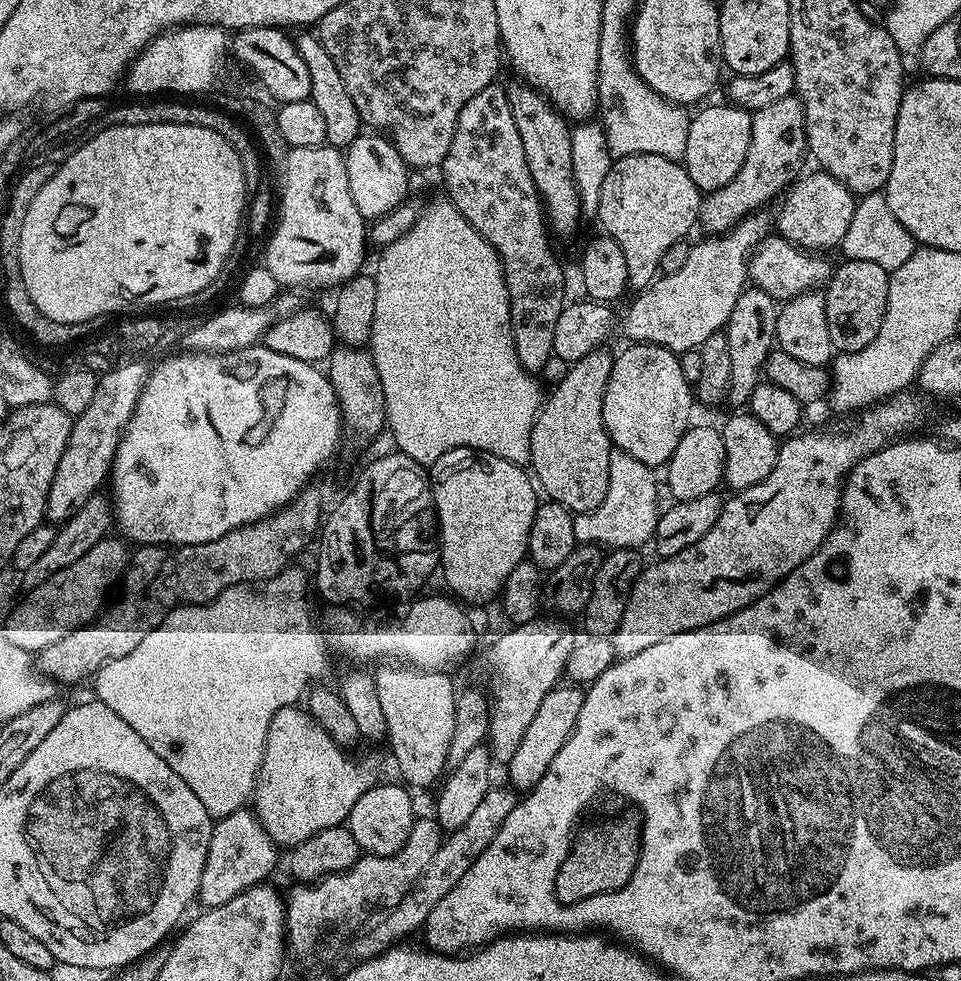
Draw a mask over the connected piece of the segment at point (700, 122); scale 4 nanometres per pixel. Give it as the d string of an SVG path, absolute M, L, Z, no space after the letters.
M731 102L712 103L705 103L699 109L701 112L691 117L686 152L682 159L694 186L698 186L704 194L717 192L730 182L730 178L734 178L734 174L738 174L738 170L742 170L742 162L746 162L746 154L750 150L752 129L752 112L749 109Z

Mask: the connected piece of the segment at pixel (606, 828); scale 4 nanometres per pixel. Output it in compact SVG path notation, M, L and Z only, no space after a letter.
M639 815L616 816L613 820L600 820L589 828L583 828L575 833L572 849L562 862L554 882L554 894L563 904L573 904L594 894L617 892L634 874L640 857L642 820Z

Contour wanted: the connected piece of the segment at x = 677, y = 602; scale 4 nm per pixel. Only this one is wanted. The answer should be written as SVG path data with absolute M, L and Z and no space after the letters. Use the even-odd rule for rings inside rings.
M895 392L885 400L857 411L851 418L836 418L829 428L821 432L801 431L787 437L779 445L774 470L770 470L762 482L739 489L732 497L727 497L723 510L718 514L718 522L714 522L714 526L710 526L710 530L706 530L694 546L673 556L657 559L657 564L649 563L640 573L638 582L634 582L630 602L626 602L626 614L622 614L618 630L611 635L617 657L638 654L662 642L662 638L670 638L670 634L682 634L686 630L705 628L707 624L725 620L730 614L765 596L774 585L798 570L798 566L802 566L823 546L824 539L836 527L840 515L840 493L844 490L848 471L862 458L911 433L908 431L915 424L923 422L925 401L913 392Z

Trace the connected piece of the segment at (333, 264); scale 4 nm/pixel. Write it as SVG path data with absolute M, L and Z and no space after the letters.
M302 146L301 148L293 148L287 153L282 161L282 169L284 168L284 193L278 196L278 219L275 221L274 227L271 229L272 237L268 240L268 249L264 252L263 267L270 270L270 274L274 274L274 278L278 278L278 282L288 290L296 290L292 288L332 288L343 286L361 271L360 268L364 264L364 243L367 245L370 240L370 232L366 227L366 221L362 214L358 214L358 206L354 206L354 198L350 198L350 182L346 178L346 162L344 161L344 152L339 148L329 148L327 146Z

